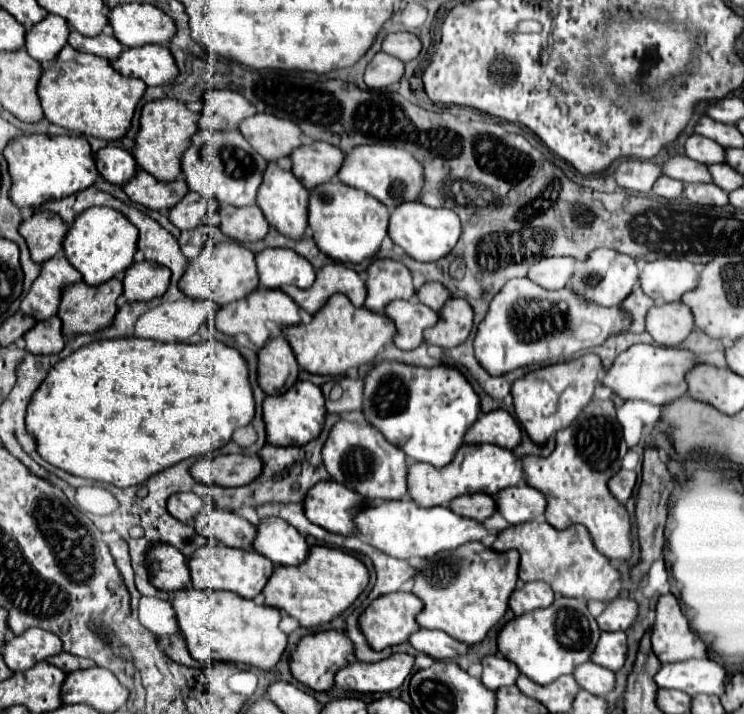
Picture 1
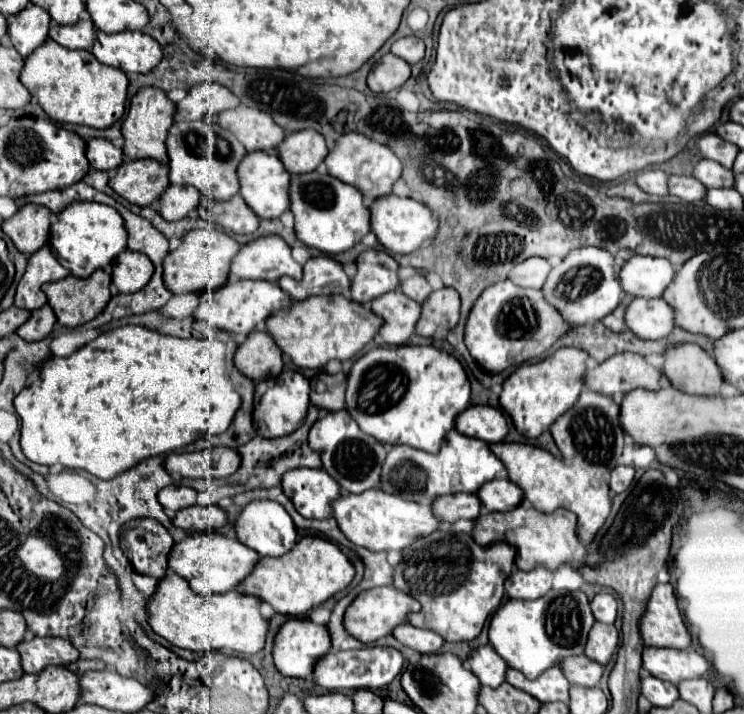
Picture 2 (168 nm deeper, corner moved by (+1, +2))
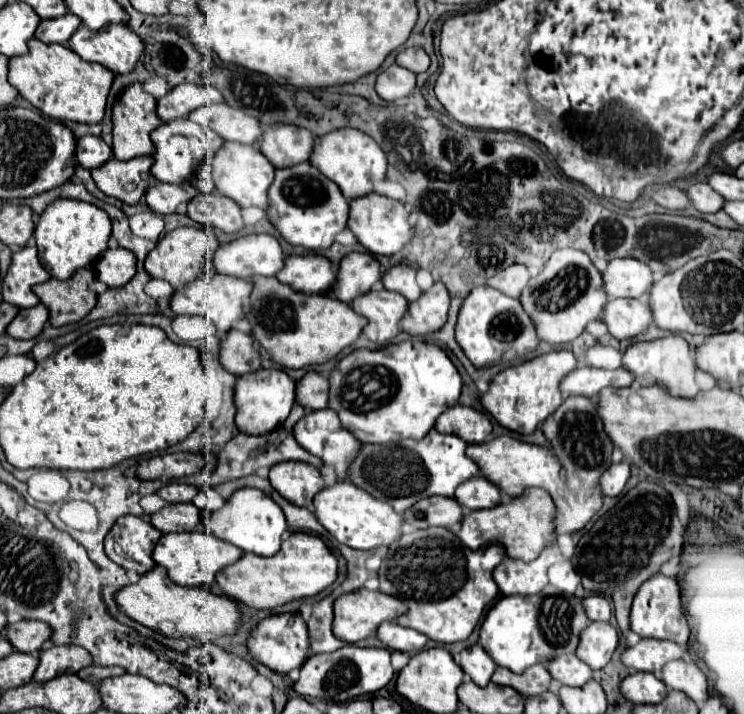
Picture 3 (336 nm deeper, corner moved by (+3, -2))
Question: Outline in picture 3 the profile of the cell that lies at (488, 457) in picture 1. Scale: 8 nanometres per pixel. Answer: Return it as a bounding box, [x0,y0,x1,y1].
[348,429,480,513]

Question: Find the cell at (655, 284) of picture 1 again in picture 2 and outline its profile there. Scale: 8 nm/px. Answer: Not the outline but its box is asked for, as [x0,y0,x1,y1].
[620,255,676,297]

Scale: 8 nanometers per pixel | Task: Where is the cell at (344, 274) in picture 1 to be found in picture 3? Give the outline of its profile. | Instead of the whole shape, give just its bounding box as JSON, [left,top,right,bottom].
[276,253,336,293]

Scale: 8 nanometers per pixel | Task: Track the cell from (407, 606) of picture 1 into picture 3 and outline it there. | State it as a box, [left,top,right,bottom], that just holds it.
[332,589,408,643]

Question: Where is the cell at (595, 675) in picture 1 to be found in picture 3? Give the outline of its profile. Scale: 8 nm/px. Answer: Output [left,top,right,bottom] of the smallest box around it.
[546,655,592,687]

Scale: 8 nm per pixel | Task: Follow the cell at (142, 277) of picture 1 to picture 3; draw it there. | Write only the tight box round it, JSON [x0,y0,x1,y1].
[94,247,136,287]

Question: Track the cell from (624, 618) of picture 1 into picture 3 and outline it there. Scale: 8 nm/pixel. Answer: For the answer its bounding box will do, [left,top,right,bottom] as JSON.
[582,595,612,621]

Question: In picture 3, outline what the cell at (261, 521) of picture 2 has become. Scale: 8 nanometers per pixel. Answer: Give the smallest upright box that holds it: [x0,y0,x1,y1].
[204,487,288,557]

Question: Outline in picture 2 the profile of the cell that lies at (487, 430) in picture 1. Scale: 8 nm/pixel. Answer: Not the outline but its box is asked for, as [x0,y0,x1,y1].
[456,405,508,443]

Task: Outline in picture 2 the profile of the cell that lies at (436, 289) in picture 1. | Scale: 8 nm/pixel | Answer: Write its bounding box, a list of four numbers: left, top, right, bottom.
[400,275,432,303]

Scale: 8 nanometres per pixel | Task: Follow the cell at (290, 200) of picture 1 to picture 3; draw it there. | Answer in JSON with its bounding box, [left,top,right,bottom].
[212,141,274,209]

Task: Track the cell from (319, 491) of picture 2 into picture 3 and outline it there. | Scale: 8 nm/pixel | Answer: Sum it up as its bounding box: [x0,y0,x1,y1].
[268,461,324,507]

